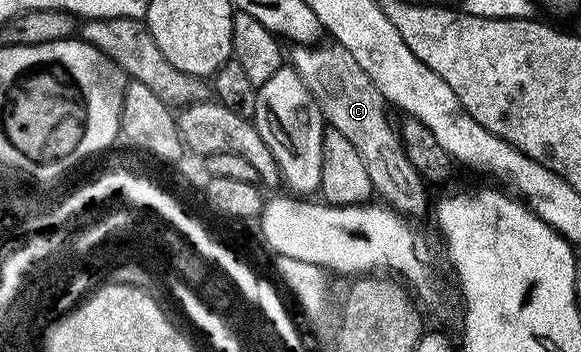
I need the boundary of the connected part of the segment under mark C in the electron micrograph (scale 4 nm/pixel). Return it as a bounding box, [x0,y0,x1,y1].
[290,43,428,215]

